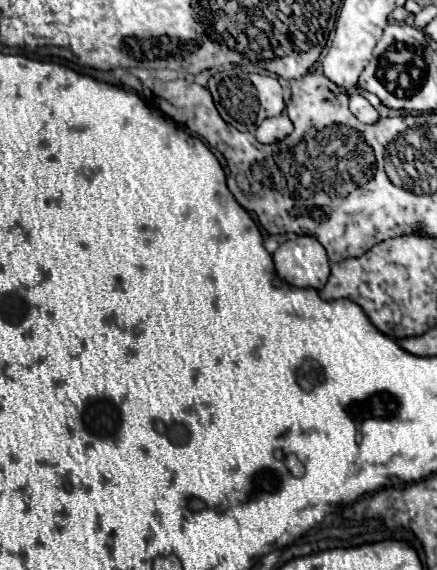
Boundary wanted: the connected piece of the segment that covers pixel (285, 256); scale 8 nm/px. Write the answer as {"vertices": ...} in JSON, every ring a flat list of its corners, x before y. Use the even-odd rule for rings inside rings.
{"vertices":[[298,236,294,240,288,240,286,244,282,244,276,254,274,254,274,264,276,264,276,272,282,280,286,280,288,284,292,286,298,286,298,288,316,288,316,290,322,290,328,276,330,276,330,264,328,264,328,256,326,256,326,250,324,246,312,238,312,236]]}

